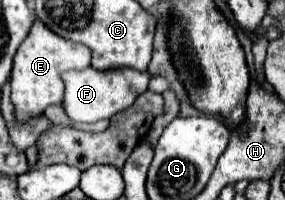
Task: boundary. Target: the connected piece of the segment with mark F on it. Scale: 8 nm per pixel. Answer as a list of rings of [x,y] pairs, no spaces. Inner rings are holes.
[[[90,66],[84,70],[70,70],[64,72],[64,84],[66,84],[66,94],[64,94],[64,110],[72,122],[98,122],[98,120],[108,120],[120,110],[126,110],[132,106],[132,102],[138,98],[138,94],[148,90],[150,74],[144,72],[140,74],[138,70],[112,70],[112,74],[100,74],[100,70],[92,70]]]

